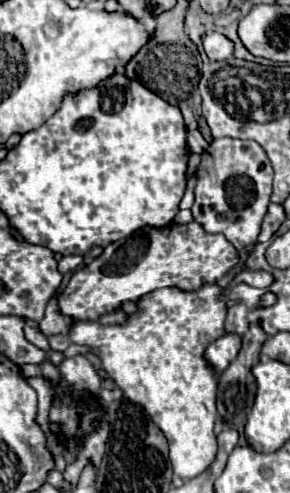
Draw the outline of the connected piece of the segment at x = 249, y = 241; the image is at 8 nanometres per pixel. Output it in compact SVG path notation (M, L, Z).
M232 137L214 139L202 153L198 171L196 171L196 187L194 187L194 205L192 215L194 221L204 227L206 233L222 233L236 249L250 249L256 243L256 237L260 233L260 223L266 215L270 193L272 193L272 165L268 161L268 155L256 141L242 141Z

